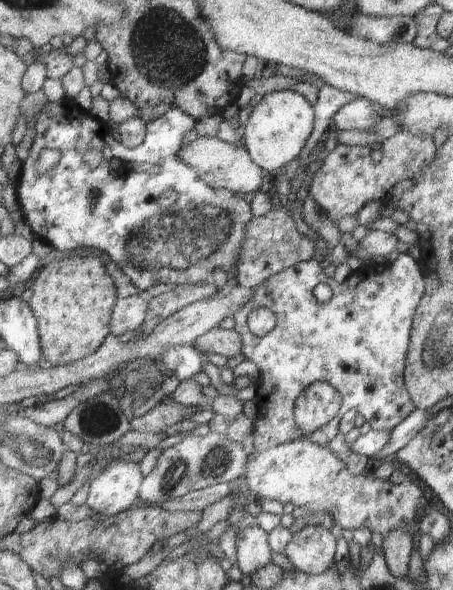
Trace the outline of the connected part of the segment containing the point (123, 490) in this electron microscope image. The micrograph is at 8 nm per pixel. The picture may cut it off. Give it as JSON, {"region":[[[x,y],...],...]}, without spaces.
{"region":[[[118,460],[90,479],[86,504],[107,519],[133,508],[144,481],[139,463]]]}

